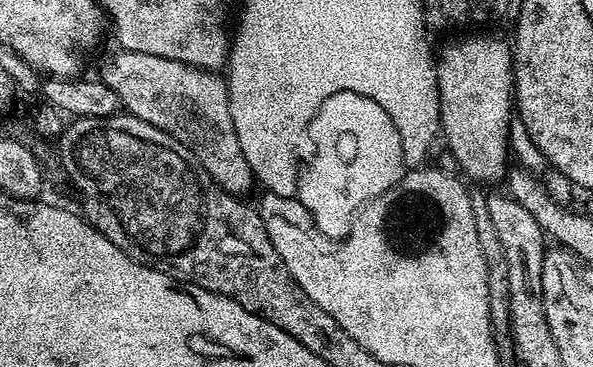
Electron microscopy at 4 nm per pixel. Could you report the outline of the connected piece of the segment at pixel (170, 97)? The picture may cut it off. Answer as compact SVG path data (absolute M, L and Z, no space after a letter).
M114 50L102 60L100 78L109 88L116 90L122 108L129 115L140 118L160 130L164 130L178 144L190 149L198 159L198 165L233 196L245 197L245 192L256 188L252 166L244 158L242 140L236 138L236 126L232 126L230 90L225 79L217 71L193 68L172 58L160 58L156 54Z

